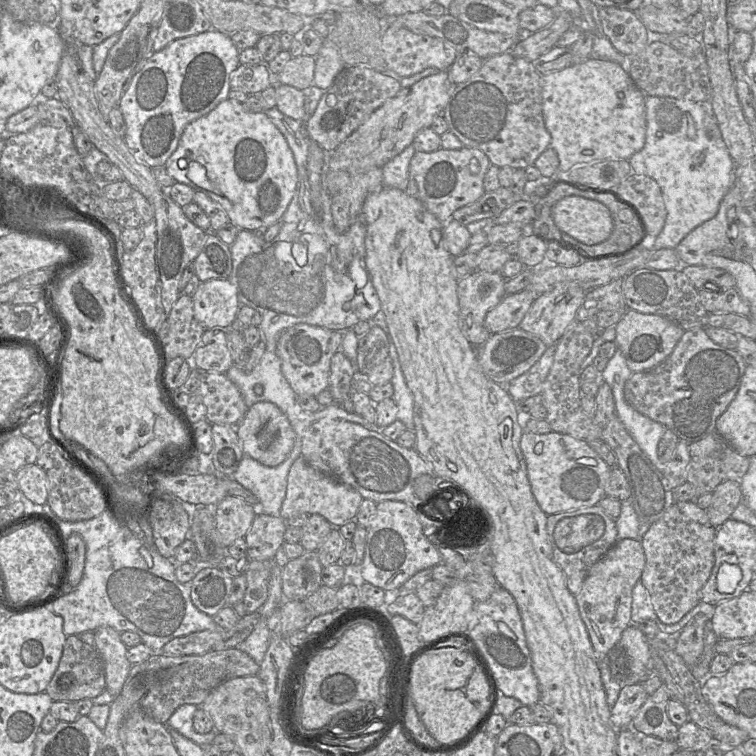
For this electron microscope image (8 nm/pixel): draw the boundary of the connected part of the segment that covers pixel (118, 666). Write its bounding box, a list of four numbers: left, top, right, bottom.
[94,627,132,697]

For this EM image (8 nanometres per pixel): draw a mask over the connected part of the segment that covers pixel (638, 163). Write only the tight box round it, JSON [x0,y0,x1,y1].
[628,96,736,251]

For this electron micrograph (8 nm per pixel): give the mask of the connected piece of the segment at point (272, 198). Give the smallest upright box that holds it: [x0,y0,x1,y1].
[165,98,297,231]

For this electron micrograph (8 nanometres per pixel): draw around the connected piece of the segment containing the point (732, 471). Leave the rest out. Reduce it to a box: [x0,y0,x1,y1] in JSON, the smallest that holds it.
[686,431,750,498]

